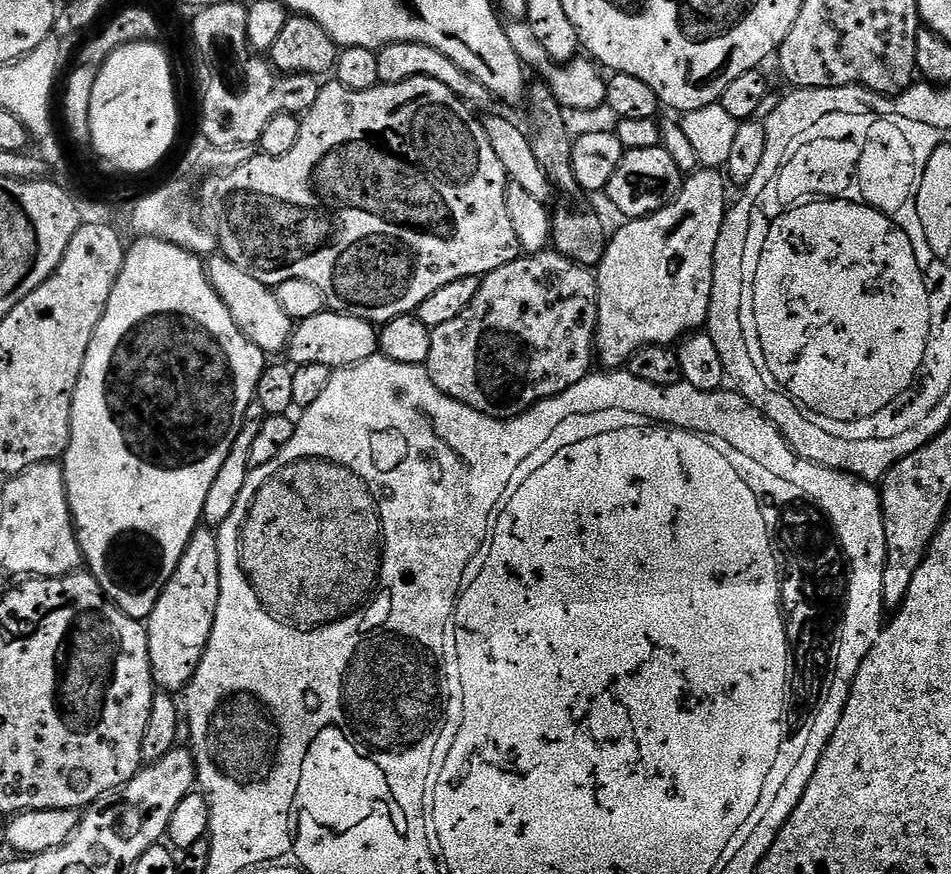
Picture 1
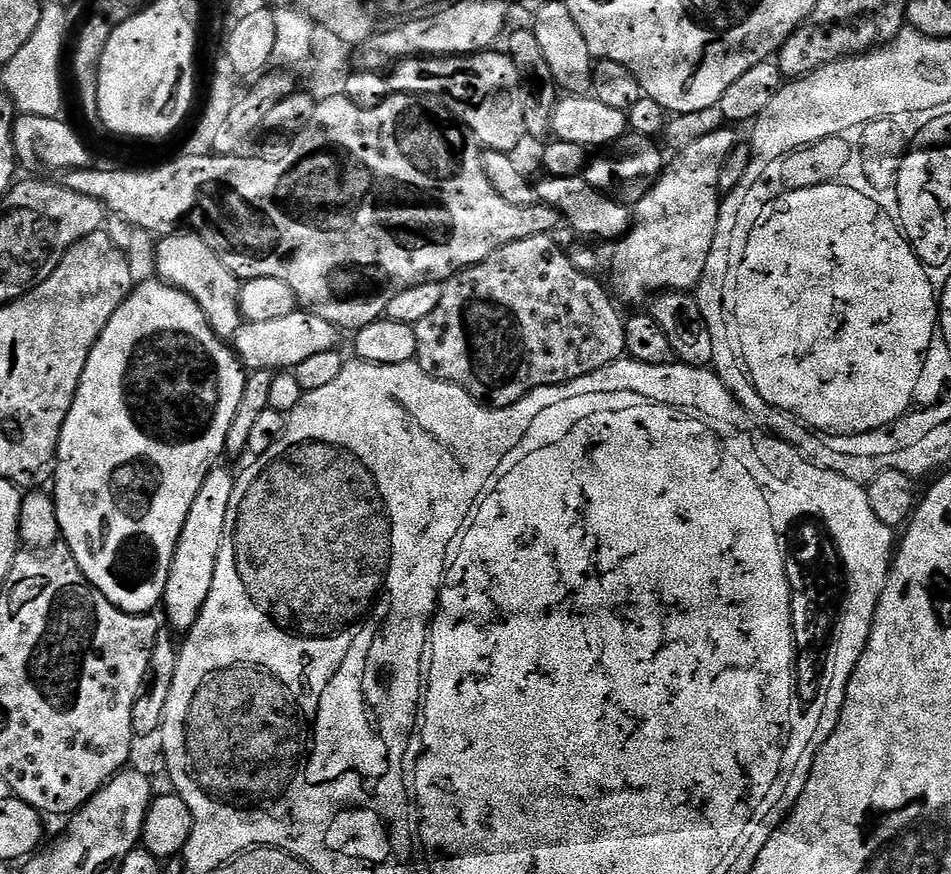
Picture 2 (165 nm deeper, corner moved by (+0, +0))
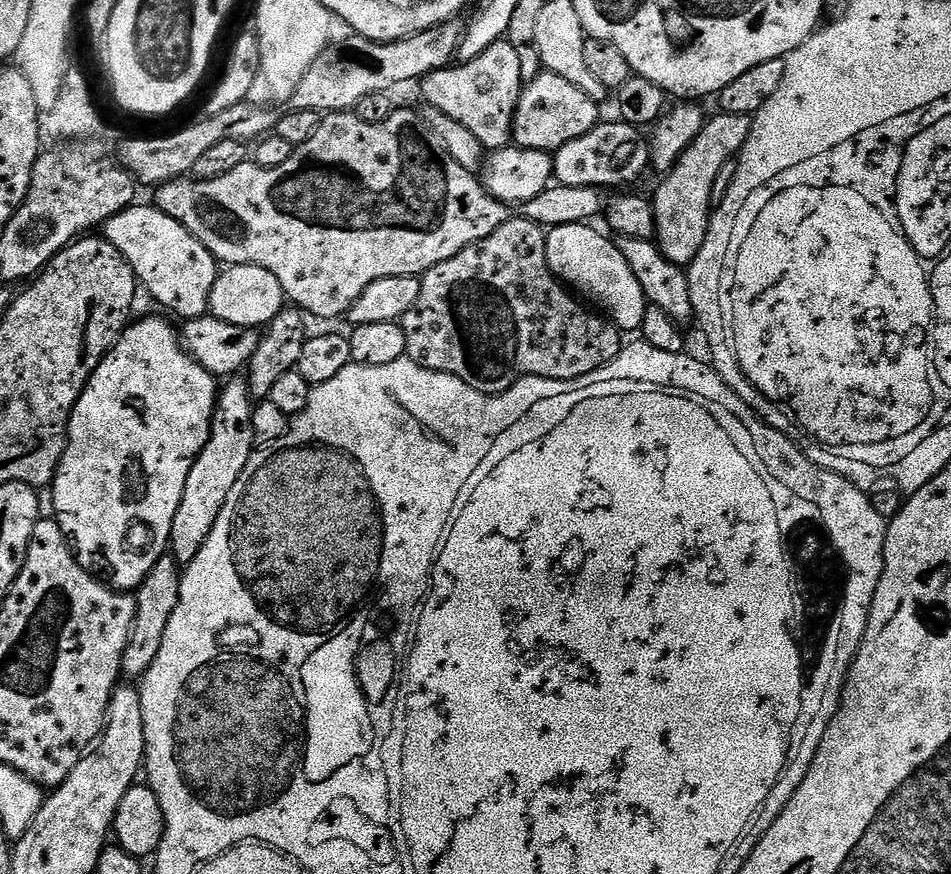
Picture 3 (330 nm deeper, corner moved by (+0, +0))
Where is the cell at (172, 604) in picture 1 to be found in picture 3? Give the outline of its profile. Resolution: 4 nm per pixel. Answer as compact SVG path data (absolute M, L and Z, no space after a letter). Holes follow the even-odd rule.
M232 378L225 384L228 385L219 389L216 398L216 412L212 415L210 438L198 454L190 470L190 478L186 478L186 490L182 490L182 502L178 506L178 514L174 514L170 552L181 566L188 565L196 557L198 550L202 550L206 538L210 538L210 530L214 530L214 522L218 522L218 514L222 506L226 506L230 490L234 490L234 482L238 482L242 470L246 470L246 462L254 451L254 401L248 392L247 379Z

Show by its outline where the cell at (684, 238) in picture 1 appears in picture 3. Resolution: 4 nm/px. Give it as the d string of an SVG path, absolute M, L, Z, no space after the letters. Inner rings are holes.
M720 112L709 119L700 131L700 136L685 150L680 161L672 167L672 171L663 177L664 180L656 188L656 196L651 197L656 230L655 243L660 246L660 253L670 262L687 266L702 250L702 242L706 242L708 222L712 218L714 205L712 191L714 181L722 166L728 160L735 160L740 155L742 146L752 129L752 117L739 116L729 112Z

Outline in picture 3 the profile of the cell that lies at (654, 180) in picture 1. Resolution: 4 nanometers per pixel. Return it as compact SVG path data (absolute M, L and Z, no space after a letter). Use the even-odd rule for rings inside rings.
M623 122L597 123L582 138L574 138L555 149L556 170L554 180L566 188L620 188L632 184L650 168L650 144L639 127Z

